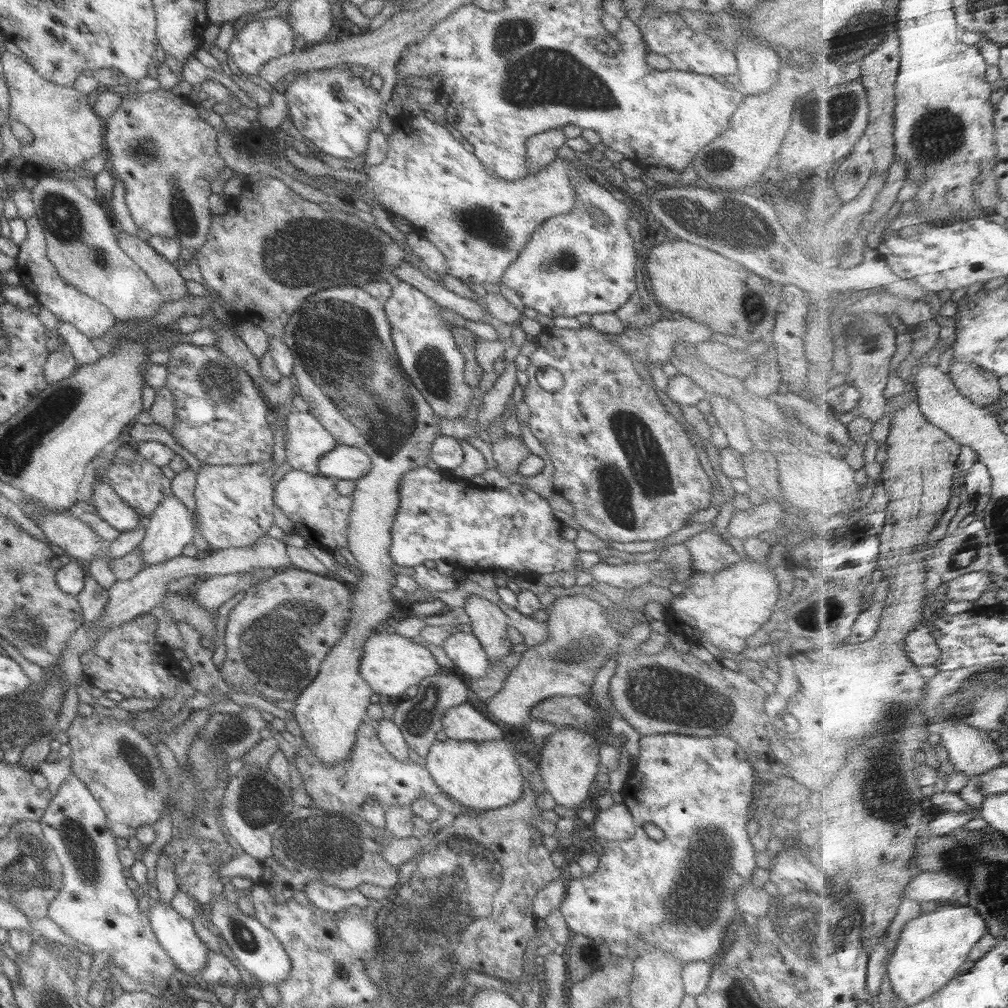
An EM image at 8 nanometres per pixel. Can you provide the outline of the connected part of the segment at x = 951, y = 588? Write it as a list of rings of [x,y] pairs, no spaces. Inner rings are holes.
[[[989,571],[970,572],[947,582],[947,601],[976,602],[985,592],[996,587],[991,575]]]

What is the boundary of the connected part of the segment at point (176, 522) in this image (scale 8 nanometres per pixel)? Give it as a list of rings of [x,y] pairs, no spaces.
[[[173,494],[165,497],[149,515],[137,546],[142,566],[161,564],[181,555],[183,546],[191,542],[194,532],[193,521],[183,503],[177,501]]]

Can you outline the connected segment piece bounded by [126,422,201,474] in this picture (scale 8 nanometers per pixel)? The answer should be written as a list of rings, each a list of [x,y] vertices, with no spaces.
[[[135,422],[128,430],[127,434],[129,435],[129,438],[127,439],[126,444],[131,446],[131,448],[135,448],[135,446],[142,442],[159,442],[159,444],[167,446],[174,455],[180,456],[192,472],[197,474],[199,471],[201,466],[199,460],[195,459],[185,449],[181,448],[181,446],[173,441],[170,432],[161,428],[158,424],[151,423],[150,425],[143,425]]]

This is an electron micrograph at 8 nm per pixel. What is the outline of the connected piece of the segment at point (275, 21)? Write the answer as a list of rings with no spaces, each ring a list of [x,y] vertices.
[[[283,18],[253,19],[235,31],[226,54],[231,57],[239,72],[255,80],[256,72],[269,60],[293,51],[293,33]]]

